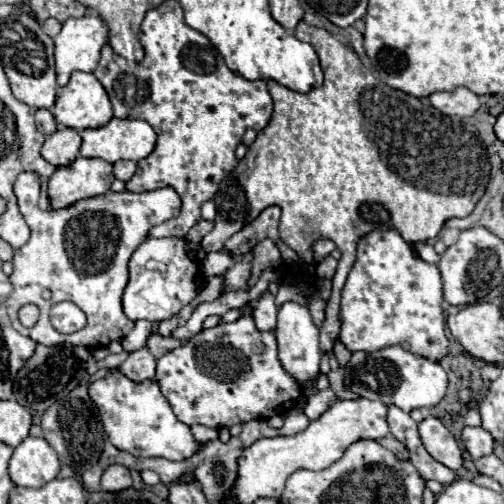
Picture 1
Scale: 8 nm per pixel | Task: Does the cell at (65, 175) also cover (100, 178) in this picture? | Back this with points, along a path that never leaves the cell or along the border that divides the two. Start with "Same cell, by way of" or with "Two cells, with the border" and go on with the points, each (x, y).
Same cell, by way of (92, 184)

